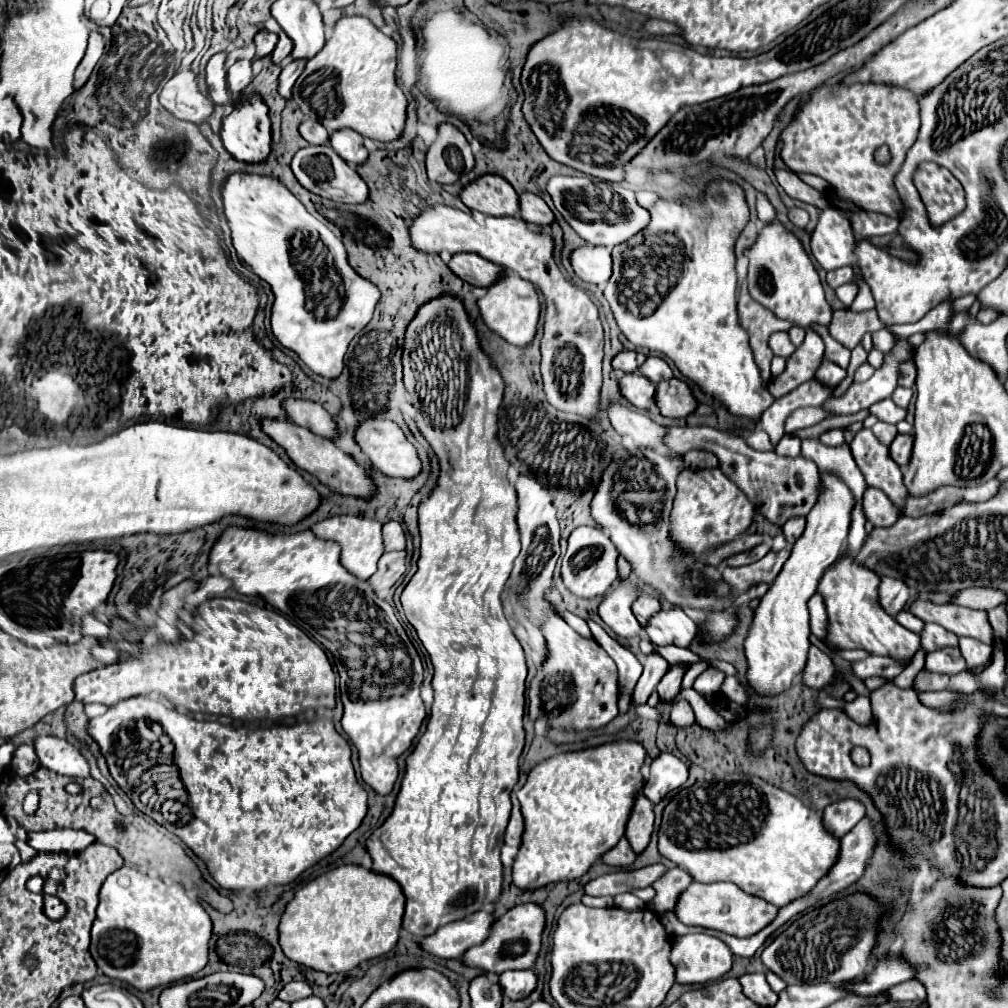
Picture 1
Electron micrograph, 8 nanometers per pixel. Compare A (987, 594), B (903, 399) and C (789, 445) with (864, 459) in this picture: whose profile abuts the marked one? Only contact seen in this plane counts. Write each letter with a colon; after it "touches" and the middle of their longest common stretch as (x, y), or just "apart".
A: apart
B: apart
C: apart

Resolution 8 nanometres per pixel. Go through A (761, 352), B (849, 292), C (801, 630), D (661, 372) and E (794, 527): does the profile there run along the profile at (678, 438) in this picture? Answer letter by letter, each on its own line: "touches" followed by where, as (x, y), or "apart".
A: apart
B: apart
C: touches (819, 495)
D: apart
E: touches (793, 517)

